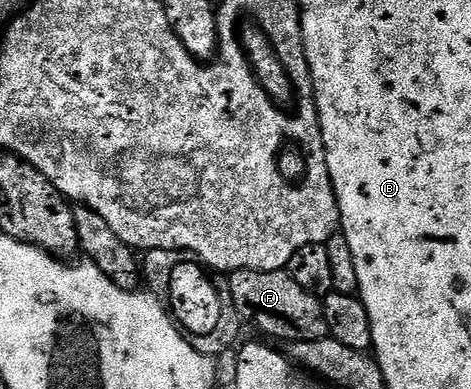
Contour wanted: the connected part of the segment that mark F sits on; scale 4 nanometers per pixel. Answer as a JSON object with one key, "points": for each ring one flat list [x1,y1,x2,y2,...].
{"points":[[235,270,229,275,229,279,232,300,236,300,239,314,247,323,255,322,267,334,267,339,279,338,283,344,289,344,320,340,329,335,323,299,308,292,308,288,302,288,286,270]]}

